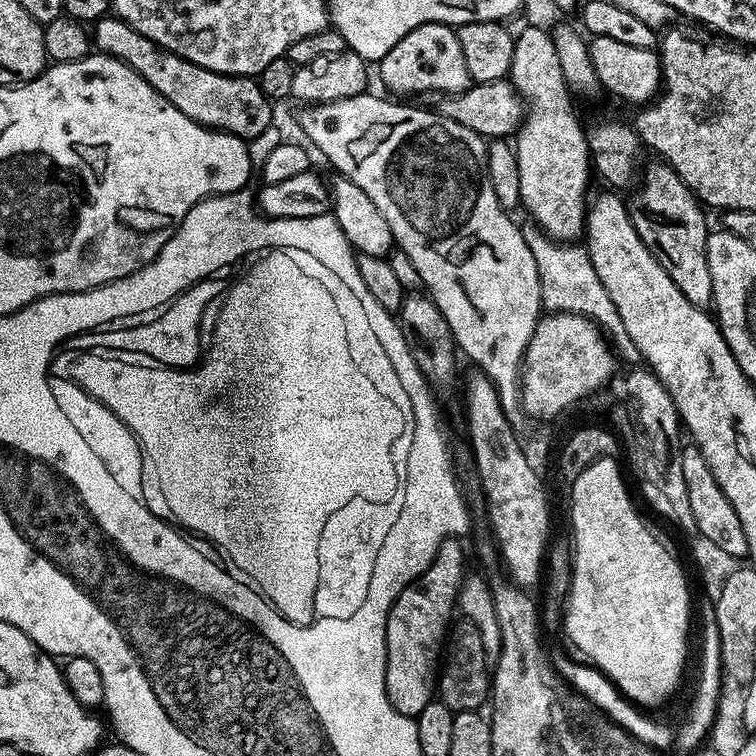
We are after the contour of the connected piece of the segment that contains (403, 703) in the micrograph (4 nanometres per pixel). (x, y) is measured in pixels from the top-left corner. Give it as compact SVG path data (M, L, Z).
M456 538L444 540L442 546L438 546L438 554L432 560L431 566L413 584L406 586L406 590L402 590L402 594L398 594L398 598L388 615L388 621L386 622L386 694L390 698L394 710L398 710L398 714L402 714L403 716L414 718L418 714L422 714L422 710L426 710L426 706L434 699L438 692L438 673L442 667L442 653L445 651L446 637L450 631L448 619L451 618L452 612L454 616L454 609L457 607L460 599L460 587L463 586L466 579L466 571L464 572L464 548L460 544L463 543Z

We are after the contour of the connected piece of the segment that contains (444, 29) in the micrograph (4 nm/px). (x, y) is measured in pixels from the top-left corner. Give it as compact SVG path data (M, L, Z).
M423 24L410 30L390 54L378 61L378 68L381 82L400 98L412 98L415 92L459 94L473 83L472 75L466 70L466 58L462 58L456 28L450 24Z

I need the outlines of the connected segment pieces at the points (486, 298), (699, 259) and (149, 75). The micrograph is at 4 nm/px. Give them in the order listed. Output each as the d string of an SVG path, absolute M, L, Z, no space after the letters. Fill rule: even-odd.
M365 94L325 104L310 104L301 107L300 128L304 131L305 138L303 137L303 139L313 149L316 147L340 171L339 175L343 179L354 182L354 186L362 186L364 193L370 197L370 202L374 202L374 206L378 206L378 210L382 210L382 218L386 218L386 223L390 226L395 247L403 251L406 258L410 258L410 262L414 262L414 267L418 269L427 295L431 297L438 310L445 315L446 322L449 323L457 349L463 355L465 352L476 363L473 365L479 371L484 372L486 378L490 378L490 382L494 382L500 395L502 410L506 410L506 418L512 425L519 425L519 420L525 419L526 416L520 402L520 369L524 363L524 352L534 334L536 323L540 321L542 315L538 266L535 265L534 255L526 244L526 239L521 232L521 225L517 222L515 224L508 217L511 215L502 207L494 194L494 186L488 177L488 146L485 137L480 136L474 130L466 130L466 126L462 126L456 120L448 120L435 110L427 112L424 108L415 108L412 102L392 100L383 100L380 96Z
M663 162L655 163L643 169L642 179L631 193L633 196L628 204L628 216L634 230L638 230L638 238L642 238L662 270L670 274L674 286L686 294L691 304L707 309L713 301L712 279L706 254L710 225L704 221L705 209L672 167Z
M112 14L101 16L91 25L90 40L97 53L113 56L130 66L143 80L150 82L150 86L154 86L162 98L178 106L186 118L206 128L237 138L255 138L273 123L273 105L251 76L227 76L206 70L138 34L138 30Z

